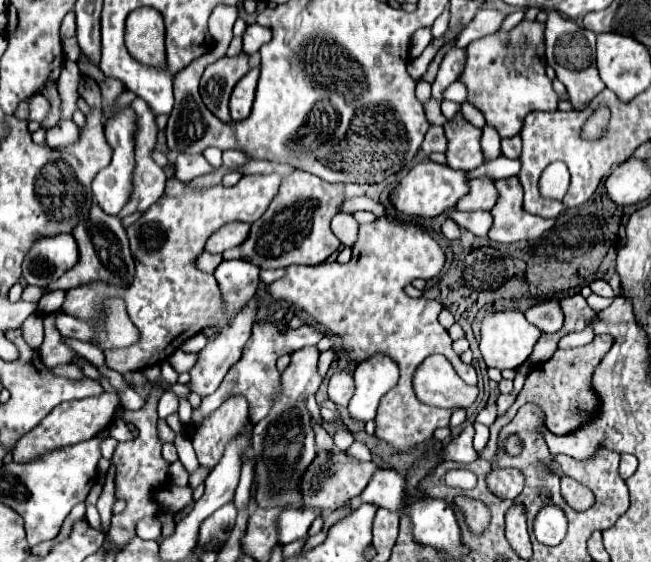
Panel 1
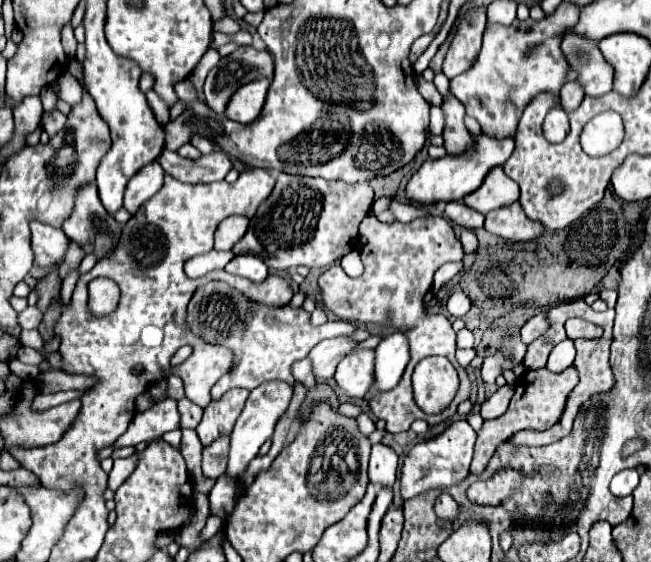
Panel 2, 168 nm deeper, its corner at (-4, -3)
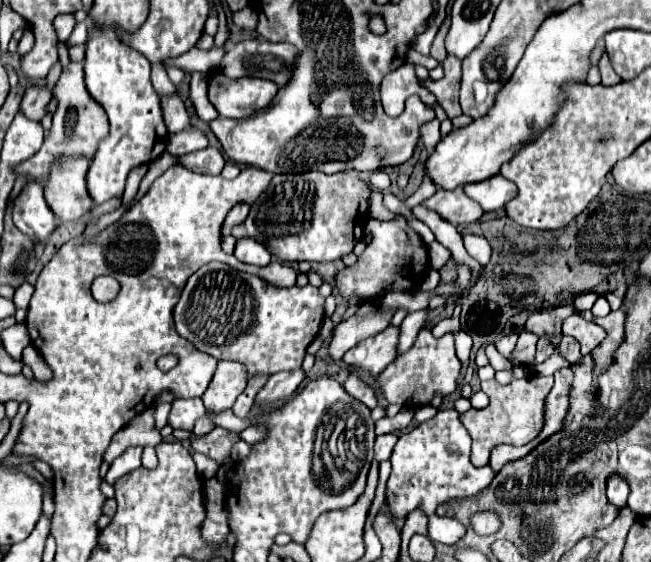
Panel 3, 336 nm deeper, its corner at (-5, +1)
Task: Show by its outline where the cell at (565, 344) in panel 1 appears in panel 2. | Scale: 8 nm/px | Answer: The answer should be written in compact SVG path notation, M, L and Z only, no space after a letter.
M567 338L567 340L559 342L559 344L551 350L547 368L549 368L551 372L561 372L561 370L569 368L569 366L573 364L573 360L575 360L575 344L573 344L573 340Z

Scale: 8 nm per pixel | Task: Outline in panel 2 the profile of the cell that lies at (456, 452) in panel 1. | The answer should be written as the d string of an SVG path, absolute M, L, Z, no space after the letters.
M459 420L459 422L453 422L437 438L431 438L427 442L413 446L413 450L407 454L403 468L401 468L401 496L403 496L403 500L409 500L421 492L431 490L431 488L449 488L449 486L461 482L469 474L475 438L477 438L477 434L469 426L469 422Z

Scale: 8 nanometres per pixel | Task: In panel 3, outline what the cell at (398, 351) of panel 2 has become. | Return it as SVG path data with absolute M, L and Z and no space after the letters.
M426 308L426 310L410 312L410 314L404 318L404 322L402 322L402 326L400 326L398 354L406 352L406 350L414 344L414 340L416 340L416 336L418 336L418 332L420 332L420 330L422 330L422 326L426 324L426 316L428 316L428 308Z

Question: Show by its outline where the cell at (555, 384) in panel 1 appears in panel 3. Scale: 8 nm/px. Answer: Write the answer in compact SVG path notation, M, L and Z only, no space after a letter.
M526 376L522 380L514 380L508 386L498 384L496 380L482 382L482 392L488 394L490 404L482 410L470 408L460 416L460 422L472 436L472 464L474 466L486 466L490 458L490 450L498 444L512 444L512 446L524 446L530 440L538 436L542 430L542 408L544 408L544 396L550 392L554 378L538 378L538 376Z

